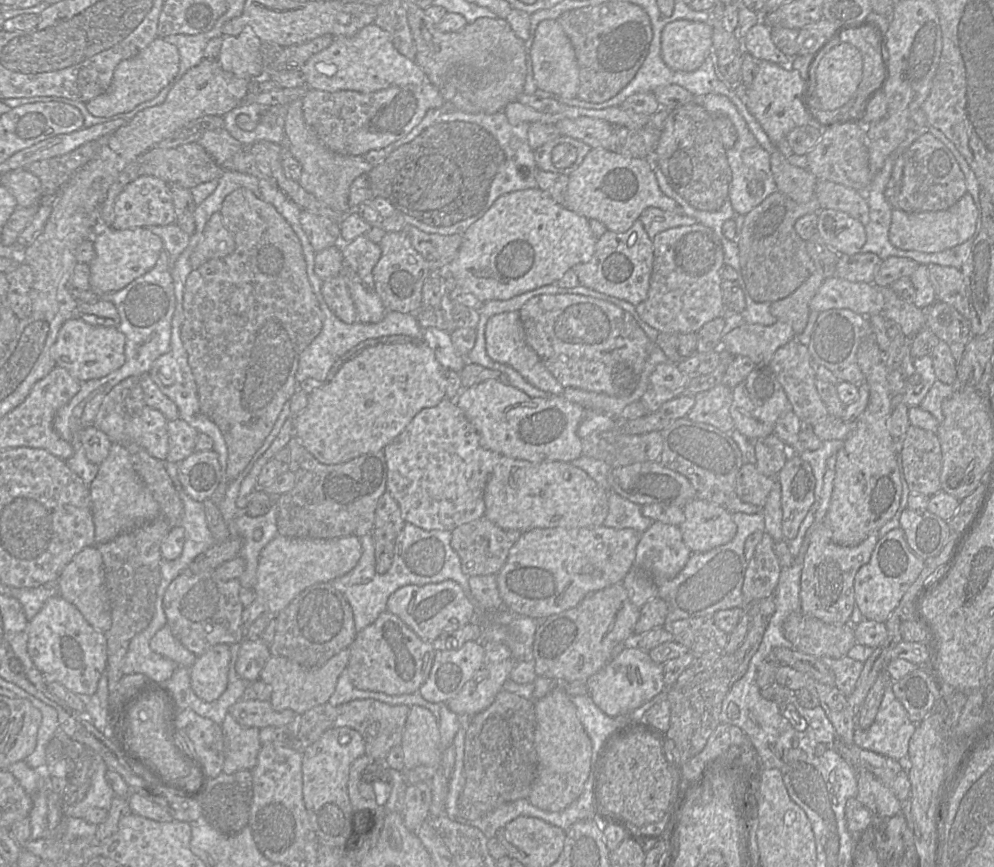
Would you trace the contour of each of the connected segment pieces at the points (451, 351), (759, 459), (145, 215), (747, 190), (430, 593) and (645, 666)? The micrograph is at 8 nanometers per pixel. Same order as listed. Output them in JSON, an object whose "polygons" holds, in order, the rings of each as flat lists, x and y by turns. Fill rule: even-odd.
{"polygons":[[[434,327,424,328,422,338,443,368,461,372,466,364,466,357,460,355,454,348,450,332]],[[774,433,754,442,757,469,768,477,777,477,790,456,788,446]],[[143,175,128,183,114,203,113,229,169,225,176,220,170,185,160,178]],[[711,93,695,96,695,103,703,106,711,115,726,115,736,129,737,140,731,149,726,150,727,161,732,172,728,199,737,214,746,215,767,196,778,191,771,172,770,154,758,143,736,106,728,97]],[[453,580,425,585,406,585,387,601,387,611,398,616,419,637,433,642,444,631,455,630,476,619,476,605]],[[638,646,625,647,587,680,564,683,564,689,570,696,589,695,594,703,610,717,630,714,659,694,664,686,663,664,654,662,648,651]]]}

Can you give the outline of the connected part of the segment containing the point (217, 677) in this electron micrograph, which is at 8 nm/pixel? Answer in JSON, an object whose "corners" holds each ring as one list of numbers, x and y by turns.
{"corners":[[216,644,197,656,190,668,191,687,206,701,218,699,228,685,231,651,229,644]]}

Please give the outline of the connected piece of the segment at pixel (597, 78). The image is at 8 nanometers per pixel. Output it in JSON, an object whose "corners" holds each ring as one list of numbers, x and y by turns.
{"corners":[[604,2,566,11,556,20,574,48,579,75,577,97,586,102,601,103,616,96,635,77,648,54,651,21,646,11,636,4]]}

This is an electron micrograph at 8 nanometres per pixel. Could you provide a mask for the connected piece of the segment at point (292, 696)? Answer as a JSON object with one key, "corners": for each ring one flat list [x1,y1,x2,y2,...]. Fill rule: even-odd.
{"corners":[[349,648,343,649,317,668,307,668,283,656,271,656,260,674,260,680,271,688,270,703,275,711,292,709,296,714,326,703,334,693,341,673,347,668]]}

